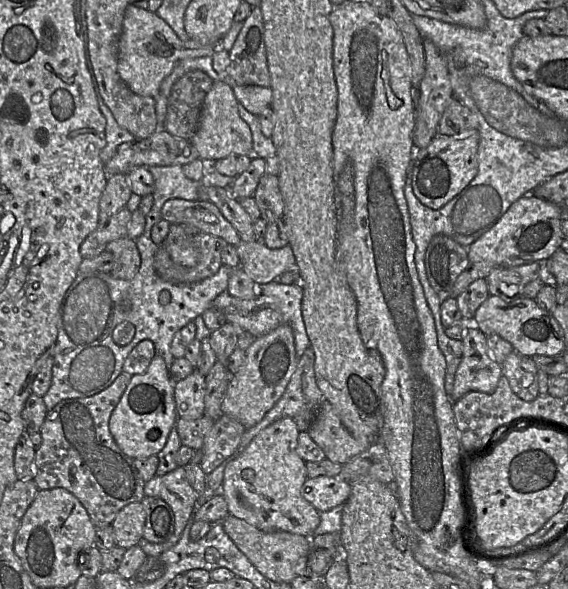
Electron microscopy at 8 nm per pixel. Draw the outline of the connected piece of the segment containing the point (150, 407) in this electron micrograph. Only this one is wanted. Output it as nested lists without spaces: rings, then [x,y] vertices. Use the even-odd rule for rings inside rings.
[[[155,355],[146,371],[132,375],[109,419],[109,430],[125,455],[132,459],[157,455],[165,446],[178,420],[174,384],[160,355]]]

